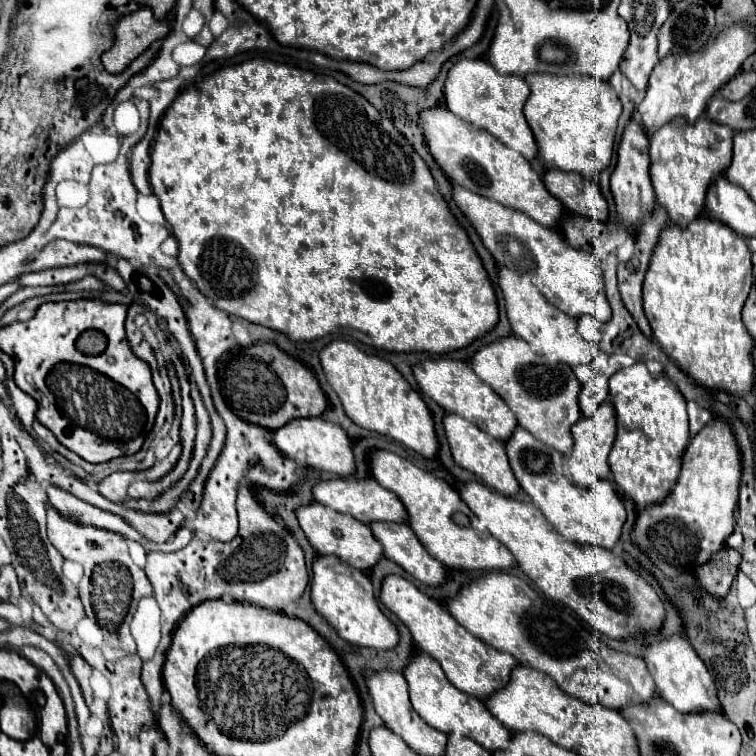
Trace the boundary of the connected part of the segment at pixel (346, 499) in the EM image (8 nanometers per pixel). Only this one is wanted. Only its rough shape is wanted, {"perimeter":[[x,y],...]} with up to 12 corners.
{"perimeter":[[333,478],[313,500],[363,524],[405,522],[405,506],[373,478]]}

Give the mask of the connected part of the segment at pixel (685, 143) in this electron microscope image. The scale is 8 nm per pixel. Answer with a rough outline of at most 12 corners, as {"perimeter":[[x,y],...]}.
{"perimeter":[[661,128],[651,138],[655,200],[675,226],[703,212],[731,162],[731,128]]}

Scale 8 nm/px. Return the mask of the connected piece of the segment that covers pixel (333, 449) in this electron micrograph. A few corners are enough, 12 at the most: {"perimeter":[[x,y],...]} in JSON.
{"perimeter":[[297,418],[273,444],[305,466],[355,472],[347,432],[321,418]]}

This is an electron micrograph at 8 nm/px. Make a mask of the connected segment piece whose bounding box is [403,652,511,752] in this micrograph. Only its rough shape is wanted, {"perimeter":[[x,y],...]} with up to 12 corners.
{"perimeter":[[415,652],[403,668],[415,712],[445,734],[489,752],[511,732],[469,706],[437,660]]}

